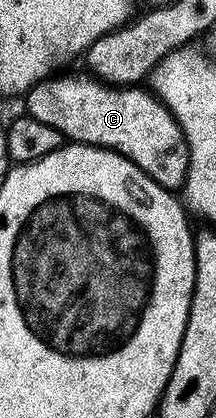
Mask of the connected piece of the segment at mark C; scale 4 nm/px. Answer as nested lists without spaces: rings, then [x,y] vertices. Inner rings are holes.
[[[53,74],[26,92],[22,99],[26,114],[34,117],[34,121],[42,121],[45,125],[58,129],[65,140],[86,143],[90,147],[104,147],[107,151],[117,151],[119,155],[125,155],[131,163],[142,169],[142,173],[146,173],[167,191],[175,192],[183,188],[184,178],[188,175],[188,142],[178,121],[168,112],[168,107],[161,99],[157,99],[151,90],[139,86],[113,87],[112,84],[101,83],[94,77],[64,74]]]

